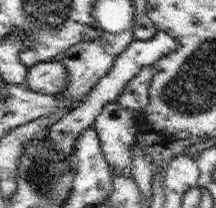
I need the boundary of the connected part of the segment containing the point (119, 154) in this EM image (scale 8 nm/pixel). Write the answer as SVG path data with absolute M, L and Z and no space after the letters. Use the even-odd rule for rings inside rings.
M107 103L93 123L106 161L116 174L132 176L132 148L139 112Z

